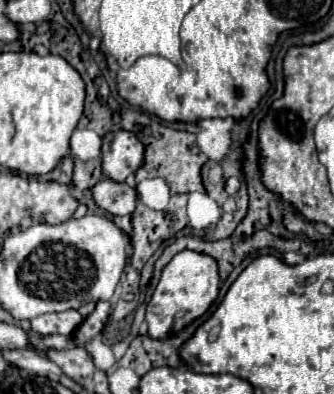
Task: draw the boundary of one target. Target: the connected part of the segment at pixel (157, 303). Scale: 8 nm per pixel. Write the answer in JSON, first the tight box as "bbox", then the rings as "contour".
{"bbox":[146,251,218,337],"contour":[[[182,251],[178,253],[162,271],[162,279],[146,305],[146,323],[148,323],[148,337],[170,337],[172,333],[182,331],[184,327],[192,325],[198,317],[202,317],[210,305],[218,297],[218,265],[212,257],[196,253],[196,251]]]}

